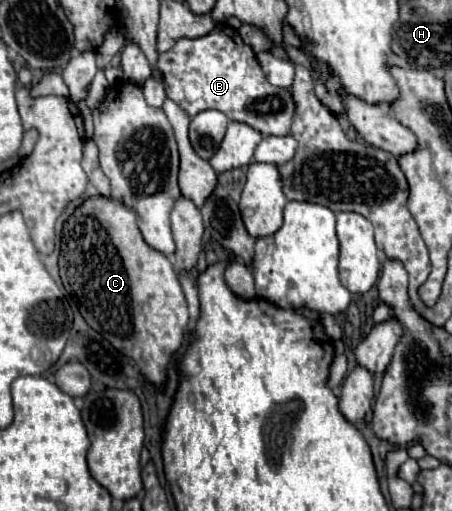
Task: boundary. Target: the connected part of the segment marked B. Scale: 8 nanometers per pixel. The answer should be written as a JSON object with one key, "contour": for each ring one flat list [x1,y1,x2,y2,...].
{"contour":[[217,24,213,32,201,38,183,38,175,46,159,54,157,72,163,76,167,98,179,104,187,116,203,110,219,110,233,122,243,122,263,136,287,136,293,120,293,100,289,90,271,86,257,64,255,52,247,46,239,32,227,24]]}

